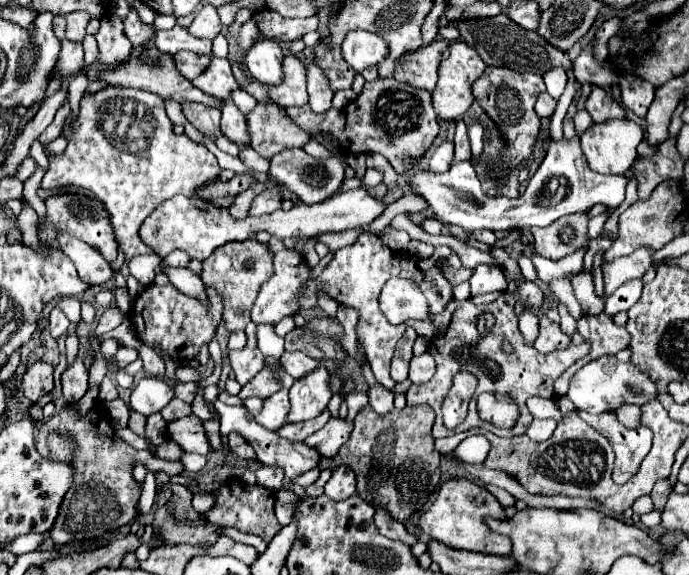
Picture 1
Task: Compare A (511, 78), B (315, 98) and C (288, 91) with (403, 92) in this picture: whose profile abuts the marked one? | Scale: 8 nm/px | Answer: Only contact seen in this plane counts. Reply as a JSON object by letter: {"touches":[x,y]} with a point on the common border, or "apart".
{"A":"apart","B":{"touches":[318,111]},"C":{"touches":[296,106]}}

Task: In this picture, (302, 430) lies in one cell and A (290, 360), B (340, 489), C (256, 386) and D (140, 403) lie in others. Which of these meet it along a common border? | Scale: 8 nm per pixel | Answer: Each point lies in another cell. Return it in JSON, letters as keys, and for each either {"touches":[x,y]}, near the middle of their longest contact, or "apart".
{"A":"apart","B":"apart","C":"apart","D":"apart"}

